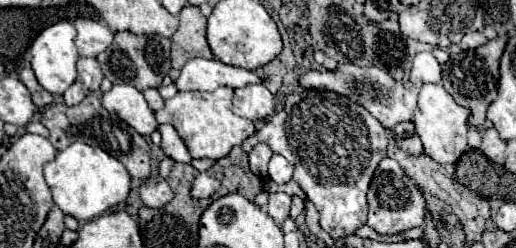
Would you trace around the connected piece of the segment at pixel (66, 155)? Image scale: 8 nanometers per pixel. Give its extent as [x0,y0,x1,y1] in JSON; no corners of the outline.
[44,142,130,220]

